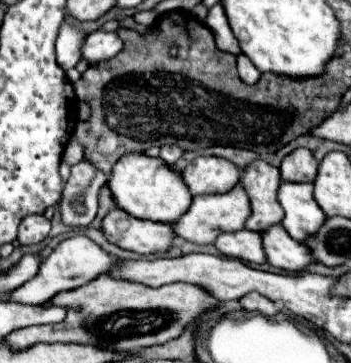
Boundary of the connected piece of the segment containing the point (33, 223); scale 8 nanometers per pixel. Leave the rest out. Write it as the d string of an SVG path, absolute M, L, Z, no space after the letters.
M27 215L25 219L21 219L17 239L21 245L33 245L43 241L49 235L49 229L51 223L43 215Z

